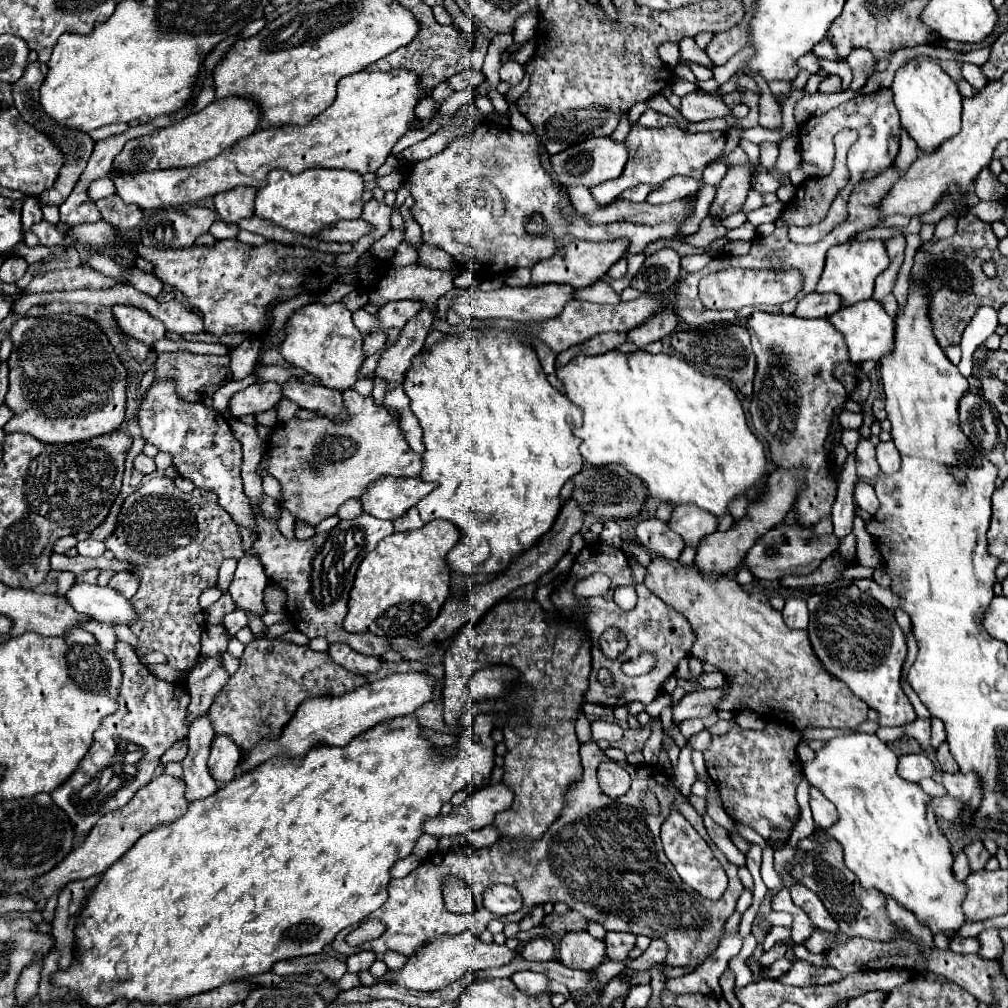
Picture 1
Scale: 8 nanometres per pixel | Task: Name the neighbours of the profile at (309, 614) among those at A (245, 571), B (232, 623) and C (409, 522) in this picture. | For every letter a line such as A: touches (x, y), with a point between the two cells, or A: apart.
A: touches (259, 558)
B: apart
C: touches (393, 526)

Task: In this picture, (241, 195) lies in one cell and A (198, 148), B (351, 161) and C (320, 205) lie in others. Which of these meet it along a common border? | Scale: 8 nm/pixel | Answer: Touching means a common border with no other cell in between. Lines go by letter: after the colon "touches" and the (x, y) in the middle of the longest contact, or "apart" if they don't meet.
A: apart
B: touches (235, 188)
C: touches (254, 201)

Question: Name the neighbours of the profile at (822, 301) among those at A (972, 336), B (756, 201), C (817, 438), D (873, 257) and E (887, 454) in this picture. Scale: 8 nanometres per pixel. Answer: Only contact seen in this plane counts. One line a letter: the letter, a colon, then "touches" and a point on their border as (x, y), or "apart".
A: apart
B: apart
C: touches (810, 317)
D: touches (831, 292)
E: apart

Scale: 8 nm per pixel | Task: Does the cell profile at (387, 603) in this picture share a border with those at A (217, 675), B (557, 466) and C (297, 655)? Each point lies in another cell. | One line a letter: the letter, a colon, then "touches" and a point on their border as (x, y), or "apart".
A: apart
B: touches (456, 541)
C: apart

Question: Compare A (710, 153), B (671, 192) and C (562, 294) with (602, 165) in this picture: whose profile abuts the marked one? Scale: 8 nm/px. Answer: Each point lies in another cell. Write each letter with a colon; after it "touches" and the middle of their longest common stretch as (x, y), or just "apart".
A: touches (621, 172)
B: apart
C: apart

